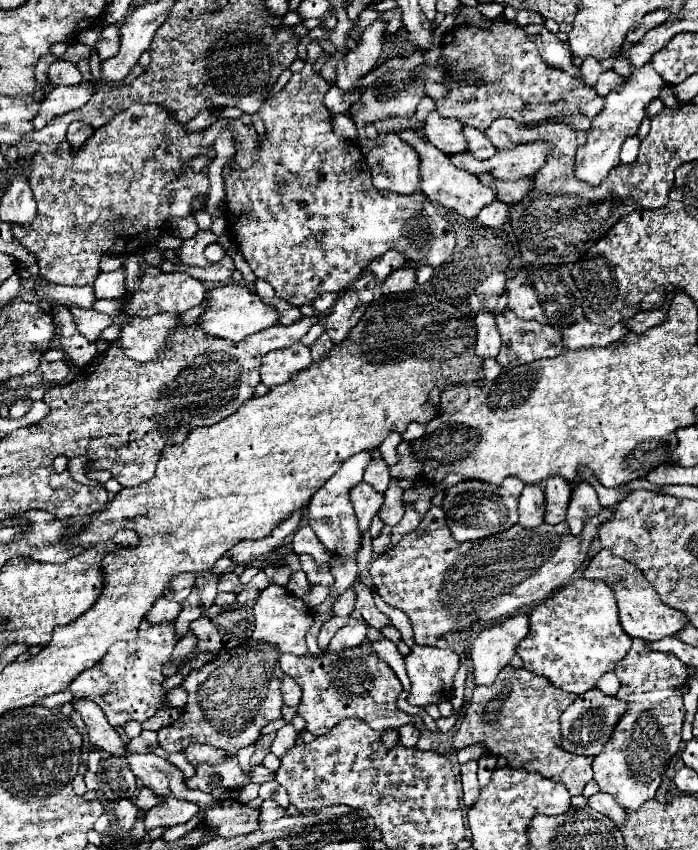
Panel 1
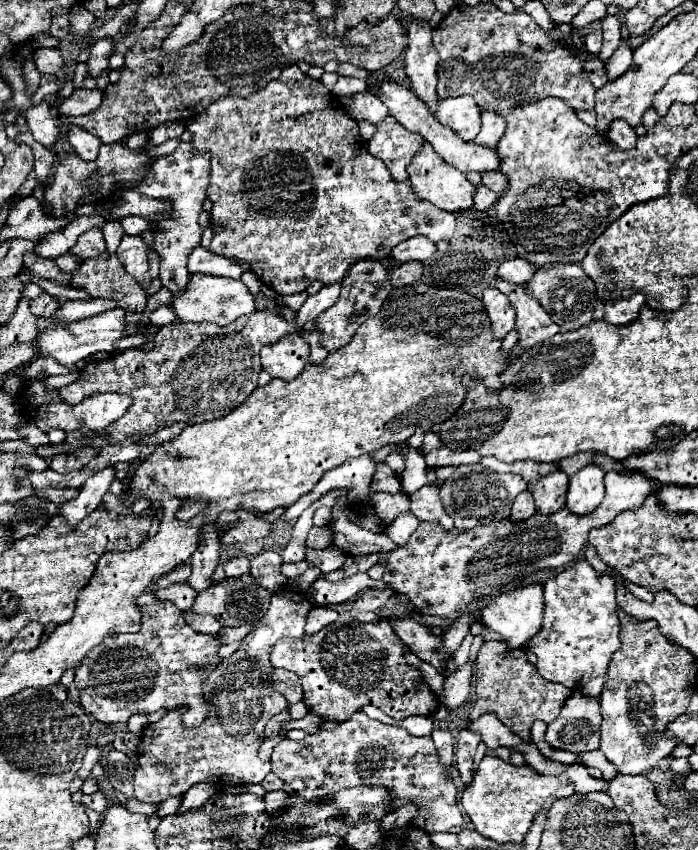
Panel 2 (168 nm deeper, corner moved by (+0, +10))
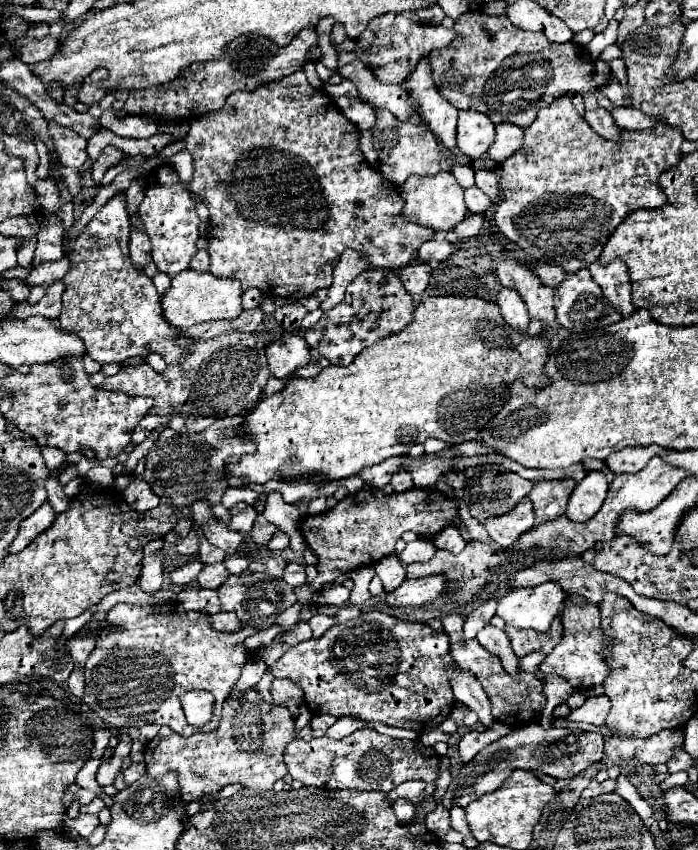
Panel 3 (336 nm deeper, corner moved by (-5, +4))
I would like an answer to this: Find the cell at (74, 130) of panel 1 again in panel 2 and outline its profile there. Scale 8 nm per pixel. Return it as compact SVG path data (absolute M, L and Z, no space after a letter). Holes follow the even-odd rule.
M72 126L68 130L68 142L74 148L74 152L84 160L96 160L98 148L102 144L98 136L92 136L88 130L84 130L80 126Z

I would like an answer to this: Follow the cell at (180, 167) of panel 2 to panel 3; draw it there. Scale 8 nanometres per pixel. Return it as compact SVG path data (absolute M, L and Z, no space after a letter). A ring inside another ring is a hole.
M163 164L159 168L155 168L149 176L147 176L147 186L145 186L145 198L139 206L139 214L141 214L141 222L151 238L151 246L153 246L153 262L157 264L157 268L161 272L165 272L167 276L175 276L183 270L189 268L189 260L191 256L197 252L197 236L199 236L199 216L195 212L195 200L189 196L187 188L183 186L183 182L179 180L177 172Z

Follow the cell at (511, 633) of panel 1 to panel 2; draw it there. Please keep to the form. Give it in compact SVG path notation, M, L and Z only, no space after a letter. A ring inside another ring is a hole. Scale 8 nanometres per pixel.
M538 584L518 586L516 590L510 590L506 594L500 594L498 598L494 598L482 610L480 622L484 624L484 628L498 632L502 636L504 644L508 646L508 650L512 650L512 648L524 646L540 630L540 626L542 626L542 608L544 608L542 586L538 586Z

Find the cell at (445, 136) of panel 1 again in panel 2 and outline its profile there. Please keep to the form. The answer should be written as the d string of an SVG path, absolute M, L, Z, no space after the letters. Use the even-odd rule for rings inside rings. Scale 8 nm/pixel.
M472 96L440 100L436 106L436 118L466 142L472 142L480 132L480 108Z

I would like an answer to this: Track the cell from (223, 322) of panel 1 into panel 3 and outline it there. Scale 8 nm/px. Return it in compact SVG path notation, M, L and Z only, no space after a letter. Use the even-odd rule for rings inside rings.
M185 270L185 274L177 274L177 278L171 278L171 286L161 296L161 308L163 308L163 318L171 326L177 326L181 330L187 330L193 324L209 320L223 320L223 318L233 320L243 312L241 284L235 278L217 278L209 272Z

